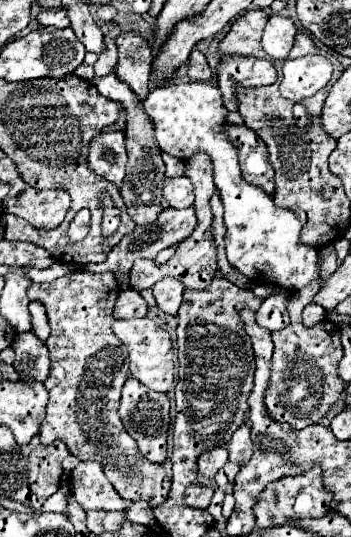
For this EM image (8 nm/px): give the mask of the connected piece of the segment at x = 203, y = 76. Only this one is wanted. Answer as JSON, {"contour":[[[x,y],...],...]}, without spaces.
{"contour":[[[192,50],[192,54],[190,54],[188,76],[190,76],[192,80],[212,80],[212,78],[214,78],[214,74],[212,74],[212,70],[210,70],[204,54],[198,52],[198,50]]]}

